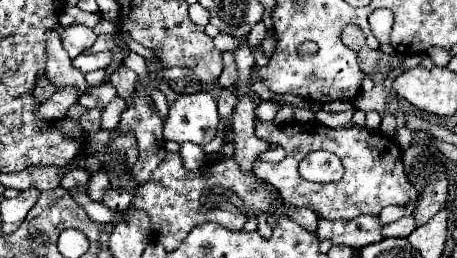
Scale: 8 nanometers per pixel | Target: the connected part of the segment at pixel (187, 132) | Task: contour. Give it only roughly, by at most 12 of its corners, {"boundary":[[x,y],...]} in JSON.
{"boundary":[[208,92],[178,94],[164,138],[208,144],[218,126]]}

